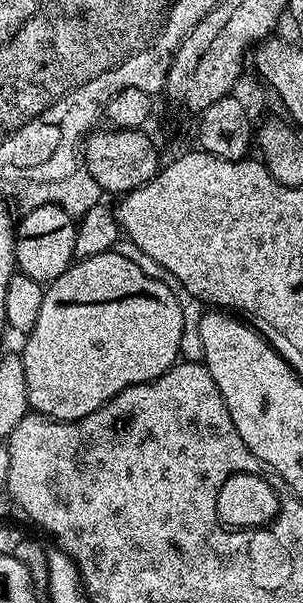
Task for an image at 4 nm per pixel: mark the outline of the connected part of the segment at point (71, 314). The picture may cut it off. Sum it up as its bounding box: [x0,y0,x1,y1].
[19,251,183,421]

